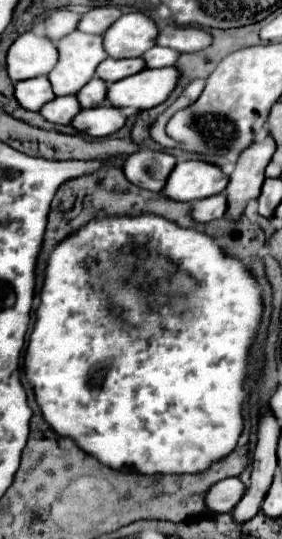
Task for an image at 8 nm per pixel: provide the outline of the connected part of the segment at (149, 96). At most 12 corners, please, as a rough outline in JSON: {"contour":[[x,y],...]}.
{"contour":[[176,67],[110,83],[112,107],[152,109],[178,81]]}

